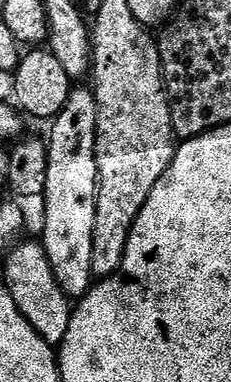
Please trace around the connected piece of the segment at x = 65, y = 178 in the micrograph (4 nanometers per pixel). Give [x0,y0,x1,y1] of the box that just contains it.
[39,86,99,298]

